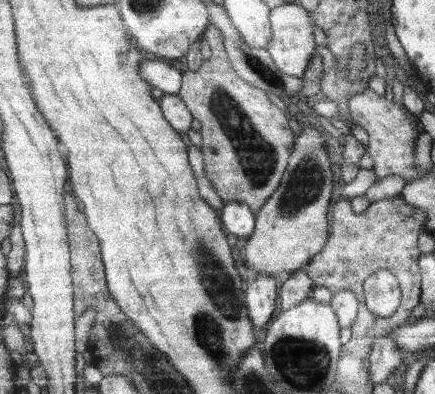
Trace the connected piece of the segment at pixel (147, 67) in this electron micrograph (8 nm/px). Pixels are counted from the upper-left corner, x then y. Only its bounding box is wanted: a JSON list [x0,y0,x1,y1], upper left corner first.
[139,55,183,95]

